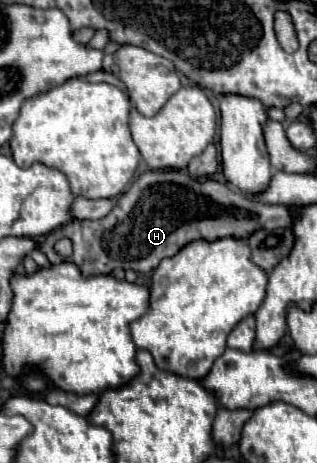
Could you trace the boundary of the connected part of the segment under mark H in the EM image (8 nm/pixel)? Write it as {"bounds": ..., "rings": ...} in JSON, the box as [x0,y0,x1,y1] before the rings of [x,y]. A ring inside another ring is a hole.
{"bounds":[42,171,294,273],"rings":[[[146,171],[116,201],[116,207],[106,217],[88,223],[74,219],[70,225],[46,235],[42,241],[42,253],[46,253],[52,265],[64,261],[92,263],[88,267],[94,273],[112,273],[116,267],[148,273],[164,257],[172,257],[178,249],[182,249],[182,245],[194,239],[214,241],[226,235],[250,237],[260,229],[292,225],[294,213],[284,205],[264,205],[218,181],[198,181],[186,171]],[[62,237],[74,243],[74,255],[70,259],[64,259],[54,251],[54,243]],[[78,257],[82,257],[82,261]]]}

